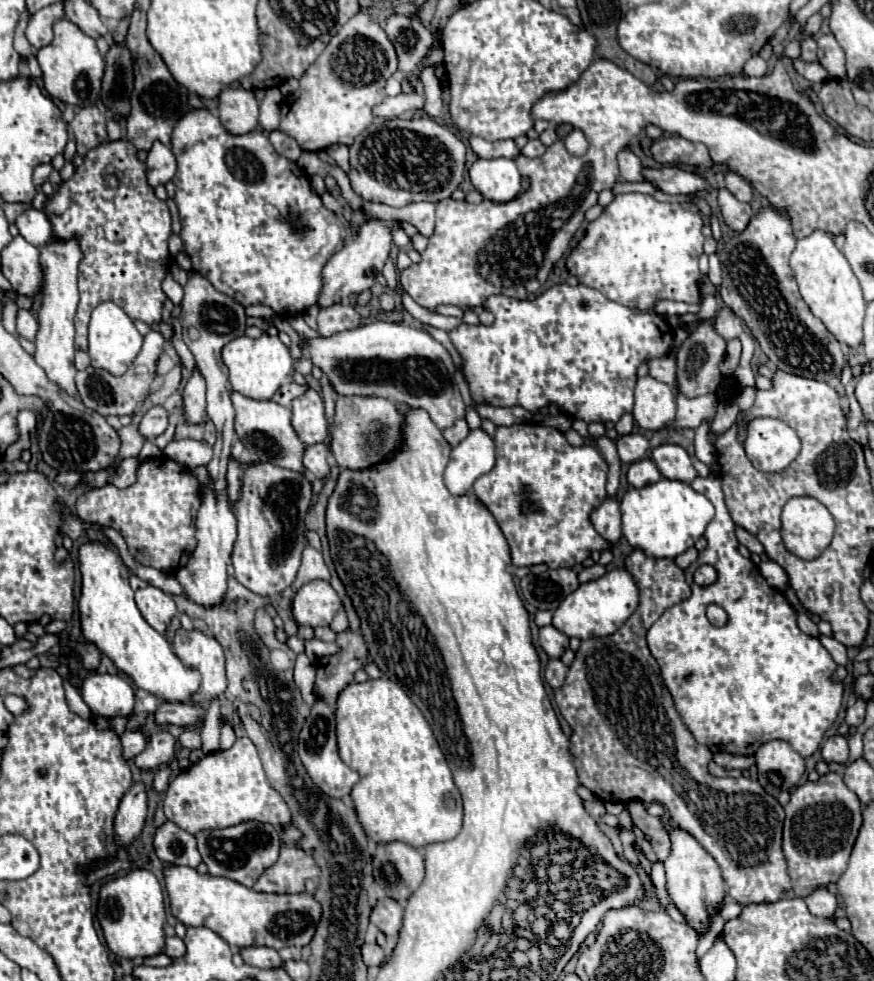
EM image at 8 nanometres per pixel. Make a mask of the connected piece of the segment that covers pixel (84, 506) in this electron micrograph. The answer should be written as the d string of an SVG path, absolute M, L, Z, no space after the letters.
M164 456L164 458L150 458L142 462L138 470L138 480L124 490L112 484L96 490L86 490L76 502L76 514L86 522L98 522L102 526L116 528L124 536L128 544L128 552L138 564L152 566L162 572L176 572L178 568L186 566L188 558L194 552L194 518L200 502L202 502L202 494L200 494L198 478L192 472L188 472L188 468Z

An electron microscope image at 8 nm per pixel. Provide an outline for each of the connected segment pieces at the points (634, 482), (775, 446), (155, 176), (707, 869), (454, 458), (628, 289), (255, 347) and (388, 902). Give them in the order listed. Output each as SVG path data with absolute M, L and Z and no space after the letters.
M644 458L644 460L638 460L634 462L630 468L628 468L628 484L630 486L636 486L636 488L642 488L642 486L648 486L648 484L654 484L662 478L660 470L656 468L656 464L650 460L650 458Z
M756 418L748 424L746 454L762 472L784 470L800 450L796 432L774 418Z
M154 142L146 156L146 178L152 188L158 184L166 184L176 174L176 158L168 146L162 142Z
M674 828L670 832L670 840L672 840L672 854L668 856L668 860L664 860L666 880L668 880L666 890L676 908L684 914L686 924L690 924L698 932L698 936L702 936L708 932L710 918L724 904L726 898L724 878L720 874L720 866L716 864L716 860L690 834L686 834L680 828Z
M472 430L450 452L444 482L454 496L470 494L472 484L494 468L494 440L484 430Z
M640 192L618 194L606 206L606 210L594 222L588 224L582 240L568 254L566 268L572 276L578 278L580 284L594 288L606 298L640 312L652 312L656 300L676 300L694 304L700 300L698 258L702 254L704 244L702 226L704 222L700 214L694 214L682 204L658 202L652 196Z
M262 332L260 338L240 336L230 340L222 348L222 360L230 370L232 390L254 400L270 400L292 372L292 356L288 348L280 342L278 336L270 336L266 332Z
M384 898L378 900L378 904L374 906L370 920L388 936L388 938L396 938L400 928L402 928L402 908L396 900L392 898Z

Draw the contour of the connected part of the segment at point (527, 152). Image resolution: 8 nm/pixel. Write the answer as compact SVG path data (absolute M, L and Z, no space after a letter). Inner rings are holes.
M536 138L536 140L528 140L528 144L522 148L522 156L528 156L528 158L538 158L546 152L546 148L542 146L542 142Z

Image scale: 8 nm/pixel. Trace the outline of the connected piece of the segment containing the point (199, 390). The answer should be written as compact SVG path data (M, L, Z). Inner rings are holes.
M198 370L190 376L184 386L184 418L188 424L198 424L206 420L206 382Z

